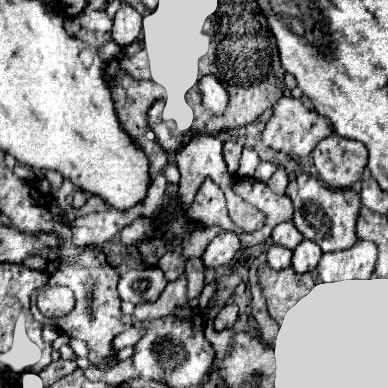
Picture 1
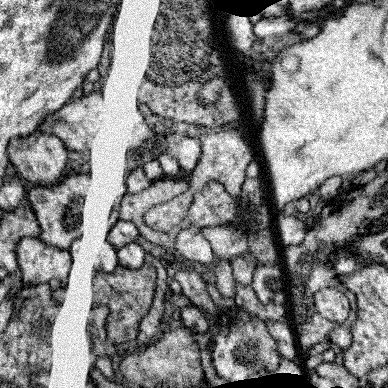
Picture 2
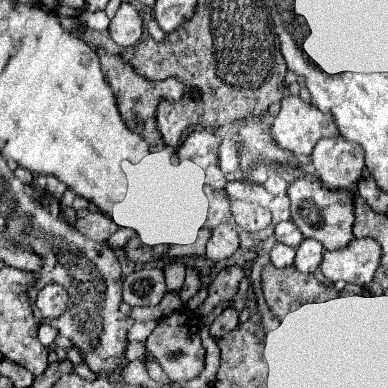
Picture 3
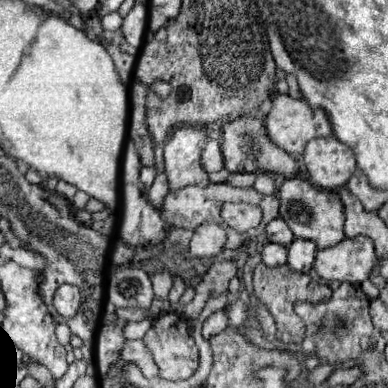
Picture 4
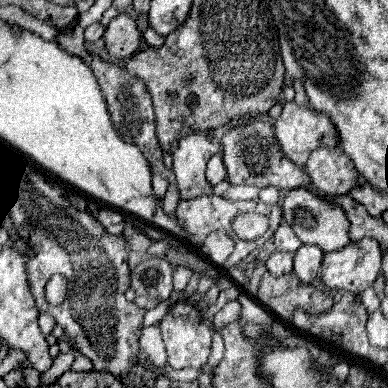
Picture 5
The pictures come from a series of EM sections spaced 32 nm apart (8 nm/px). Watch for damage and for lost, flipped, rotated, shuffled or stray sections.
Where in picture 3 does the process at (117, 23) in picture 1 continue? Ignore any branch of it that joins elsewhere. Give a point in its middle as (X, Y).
(126, 29)

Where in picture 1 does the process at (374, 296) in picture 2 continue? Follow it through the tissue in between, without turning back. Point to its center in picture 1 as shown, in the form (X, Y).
(8, 326)

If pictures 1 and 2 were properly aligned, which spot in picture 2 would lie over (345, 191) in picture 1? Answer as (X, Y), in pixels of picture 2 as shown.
(37, 188)

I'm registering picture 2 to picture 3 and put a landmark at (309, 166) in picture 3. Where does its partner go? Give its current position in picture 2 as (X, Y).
(72, 163)

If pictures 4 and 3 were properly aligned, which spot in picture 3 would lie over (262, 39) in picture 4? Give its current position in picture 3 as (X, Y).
(274, 39)

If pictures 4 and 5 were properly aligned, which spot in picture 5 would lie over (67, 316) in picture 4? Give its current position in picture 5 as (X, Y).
(55, 308)

